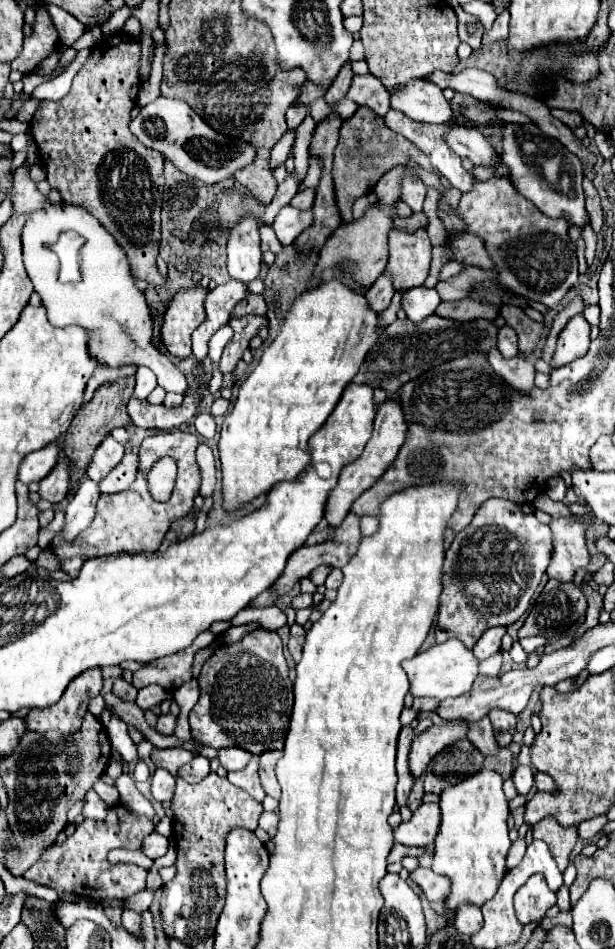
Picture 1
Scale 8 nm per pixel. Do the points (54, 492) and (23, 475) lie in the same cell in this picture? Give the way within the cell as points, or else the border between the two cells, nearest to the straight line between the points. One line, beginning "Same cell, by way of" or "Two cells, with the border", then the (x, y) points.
Two cells, with the border (39, 482), (52, 472), (52, 469), (57, 465), (57, 462), (59, 461), (59, 456), (61, 455), (62, 451)

